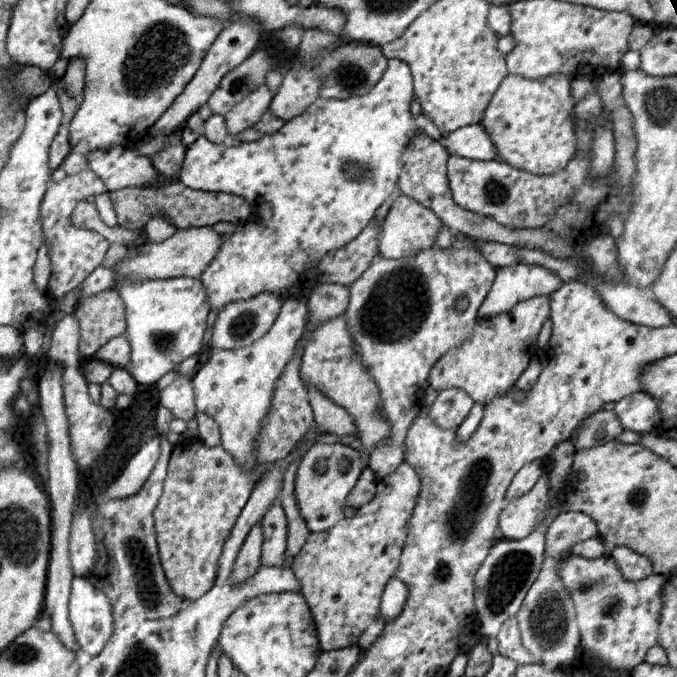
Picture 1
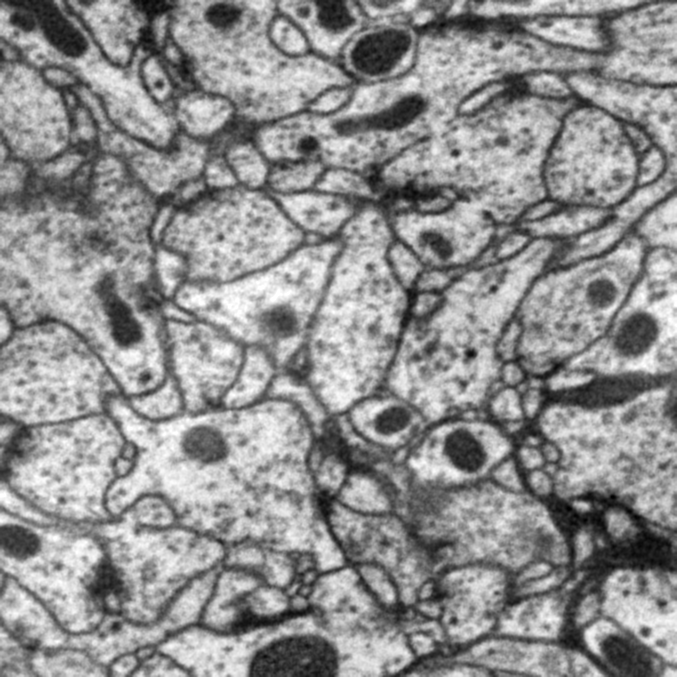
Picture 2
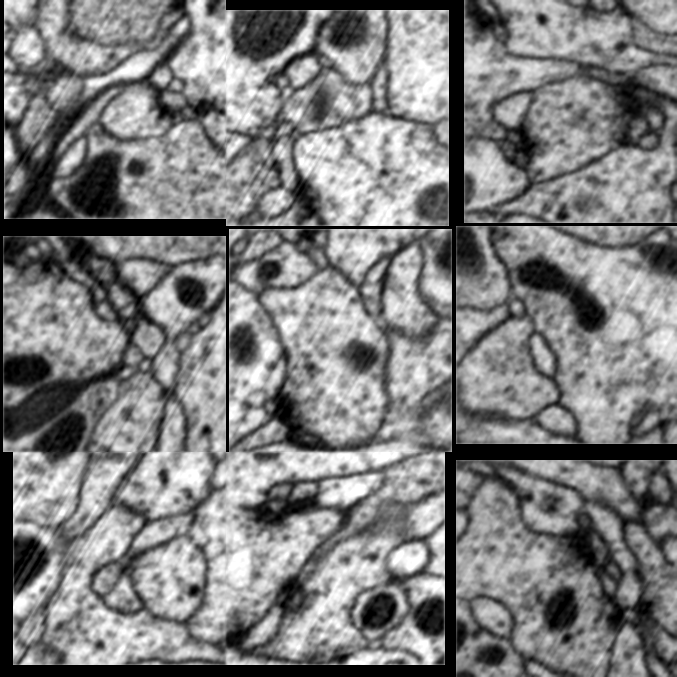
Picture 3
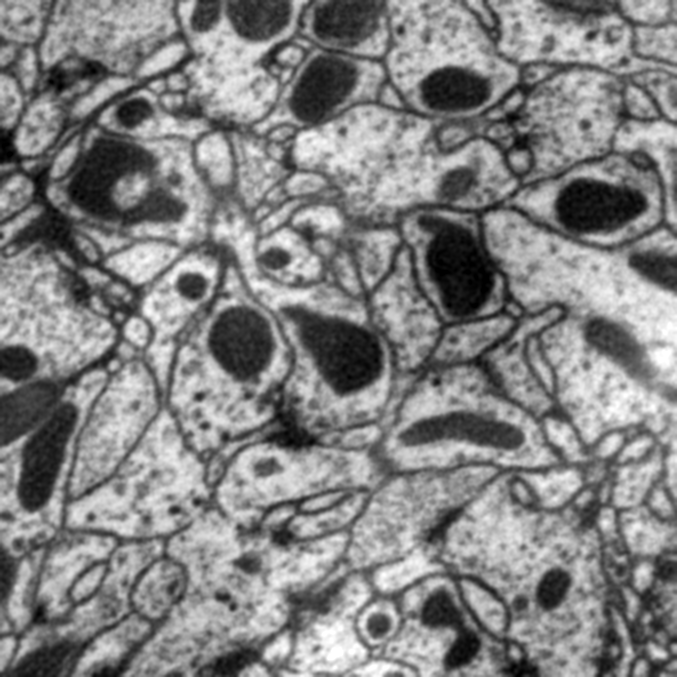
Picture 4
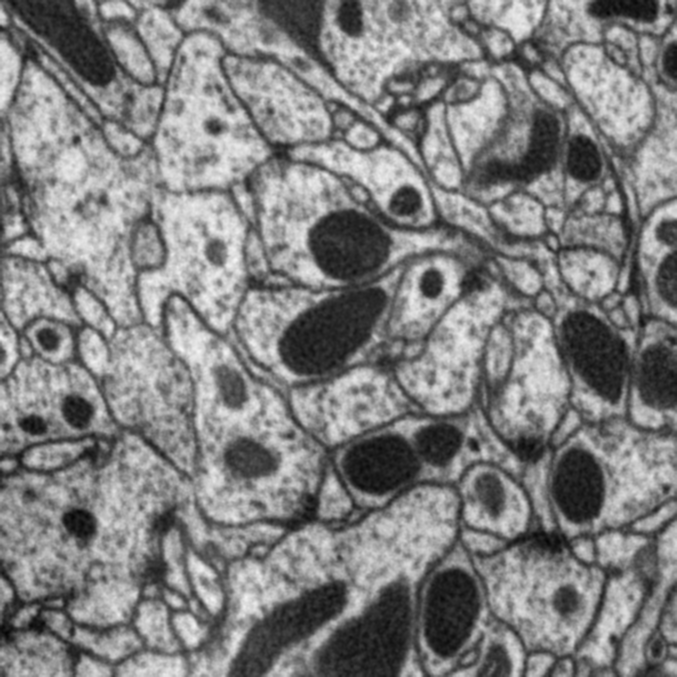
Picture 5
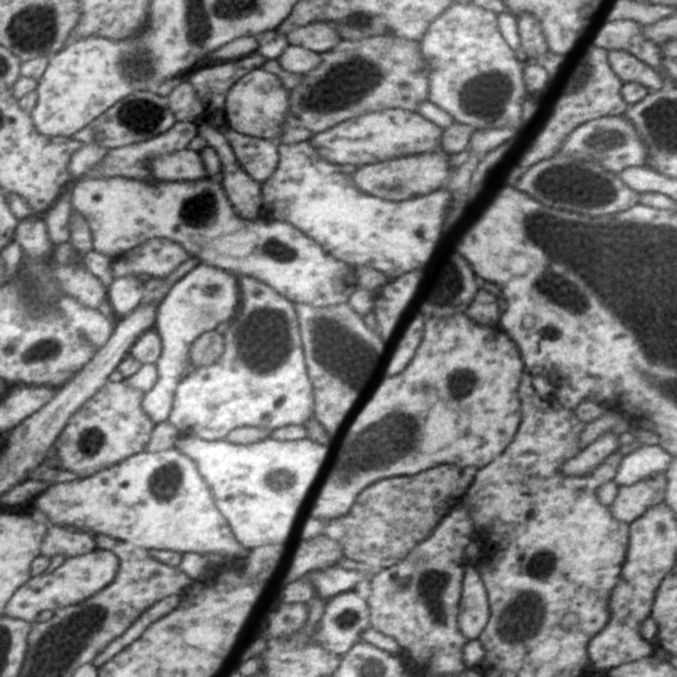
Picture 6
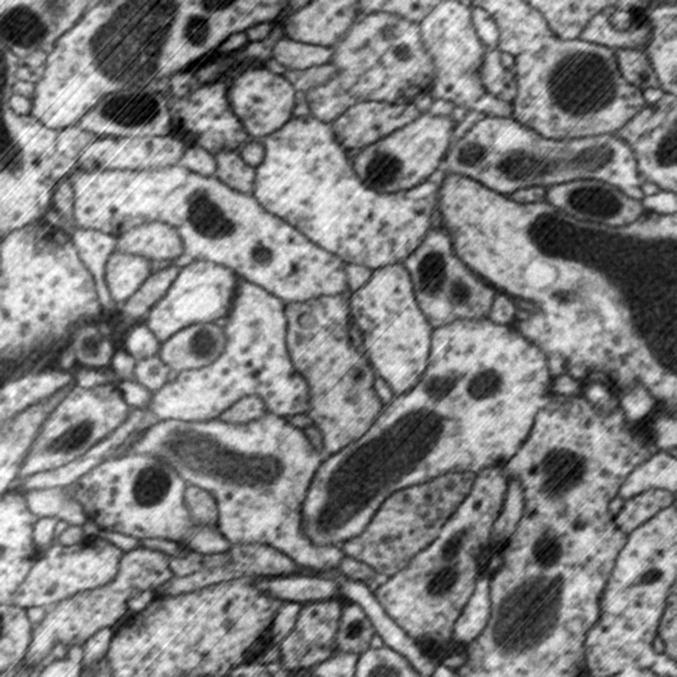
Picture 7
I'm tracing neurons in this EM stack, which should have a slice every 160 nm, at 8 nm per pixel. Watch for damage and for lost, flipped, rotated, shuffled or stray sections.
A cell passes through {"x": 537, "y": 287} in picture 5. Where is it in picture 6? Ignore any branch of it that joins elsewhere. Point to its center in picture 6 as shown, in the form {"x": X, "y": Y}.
{"x": 257, "y": 157}

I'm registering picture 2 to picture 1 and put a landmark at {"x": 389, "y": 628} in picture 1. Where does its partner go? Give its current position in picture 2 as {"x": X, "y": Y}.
{"x": 498, "y": 91}

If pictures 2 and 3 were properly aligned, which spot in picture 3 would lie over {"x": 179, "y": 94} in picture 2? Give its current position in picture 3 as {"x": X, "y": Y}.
{"x": 572, "y": 527}

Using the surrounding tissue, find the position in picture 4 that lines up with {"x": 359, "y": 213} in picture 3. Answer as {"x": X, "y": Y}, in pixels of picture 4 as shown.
{"x": 362, "y": 204}

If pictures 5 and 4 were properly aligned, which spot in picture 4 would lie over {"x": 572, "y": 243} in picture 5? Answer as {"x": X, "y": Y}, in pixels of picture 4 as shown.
{"x": 219, "y": 116}

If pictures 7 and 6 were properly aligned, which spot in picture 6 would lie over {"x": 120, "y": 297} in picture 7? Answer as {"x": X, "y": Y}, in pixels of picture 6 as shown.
{"x": 130, "y": 303}

